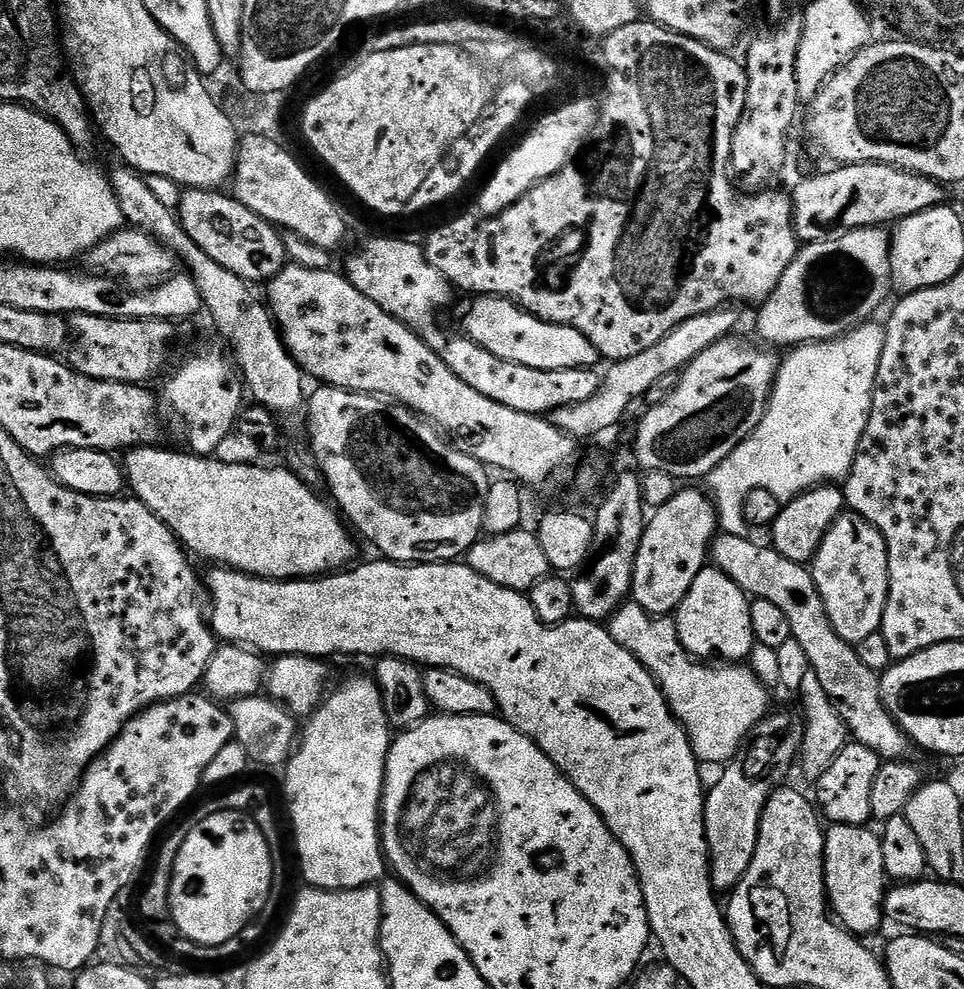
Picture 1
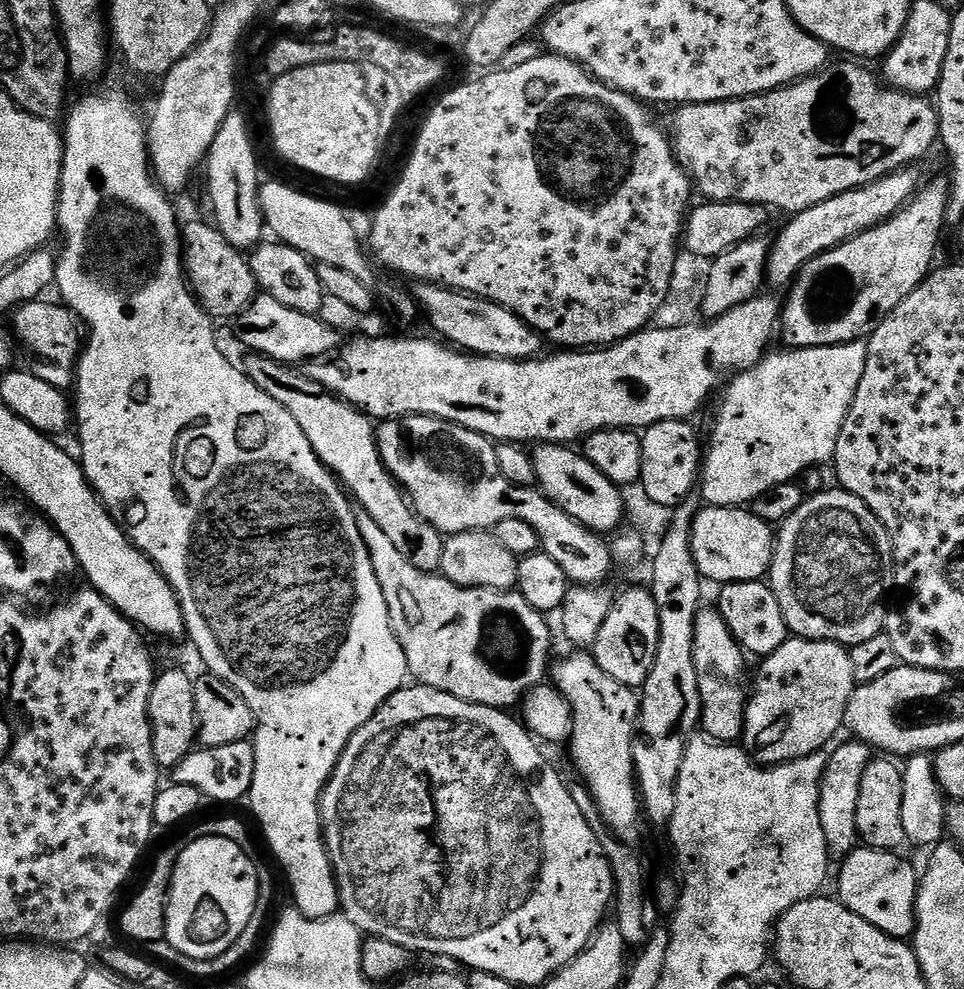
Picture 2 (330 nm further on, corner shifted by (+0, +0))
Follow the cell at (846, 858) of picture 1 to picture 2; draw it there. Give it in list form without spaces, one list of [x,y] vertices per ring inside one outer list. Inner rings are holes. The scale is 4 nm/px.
[[[848,738],[845,744],[839,744],[827,753],[826,770],[820,783],[822,834],[826,834],[828,855],[832,858],[849,856],[858,847],[858,790],[862,790],[862,774],[866,774],[866,766],[874,758],[872,745],[862,740]]]

